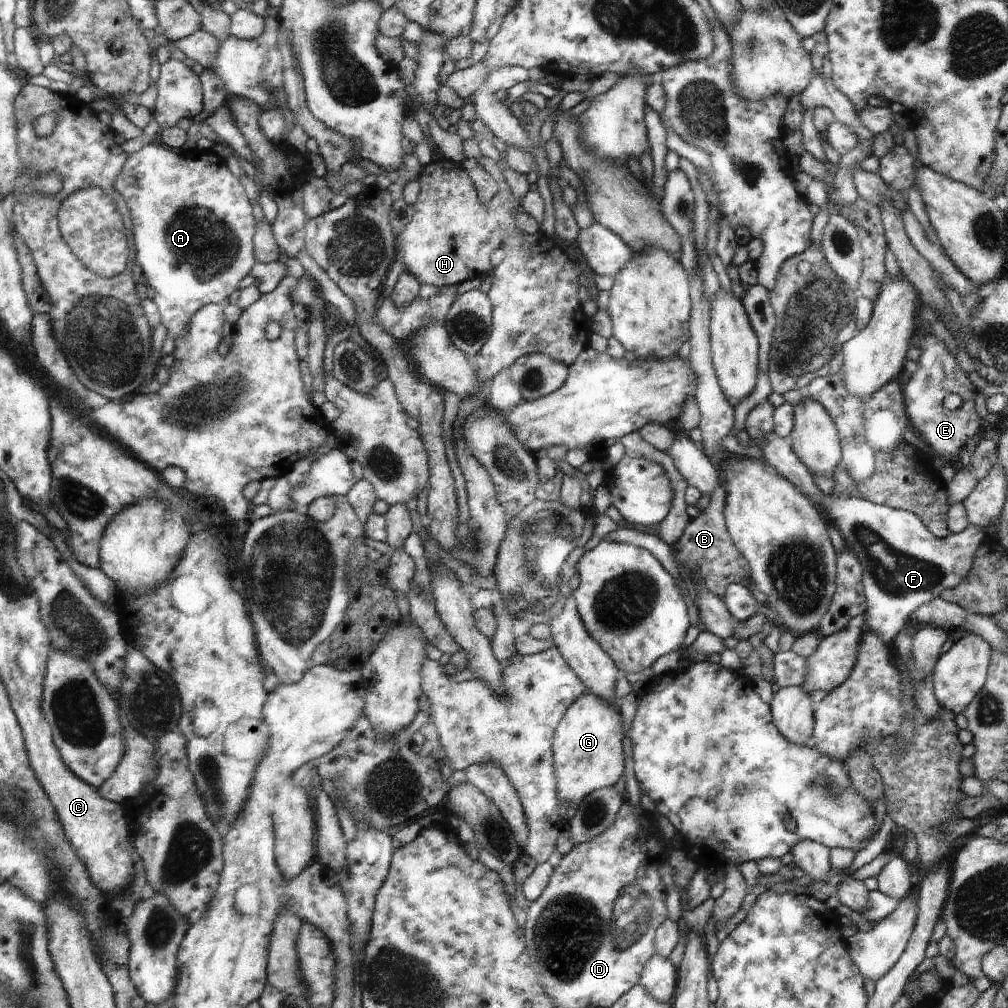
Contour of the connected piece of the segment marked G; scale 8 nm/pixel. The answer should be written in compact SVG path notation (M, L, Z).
M585 692L565 710L553 736L552 750L555 760L553 767L559 781L558 794L562 799L563 815L566 818L574 817L579 810L579 805L596 788L613 787L618 780L621 780L620 776L624 772L622 740L625 736L626 733L622 730L622 718L618 714L618 708L614 710L612 704L598 698L595 694Z

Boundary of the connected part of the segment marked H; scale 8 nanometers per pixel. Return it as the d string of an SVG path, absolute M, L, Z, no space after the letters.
M444 158L437 162L431 160L423 168L417 180L420 183L420 193L413 204L412 220L399 234L399 247L405 268L418 279L421 285L434 284L438 288L444 288L444 286L459 285L465 280L488 275L488 272L493 270L493 266L490 266L490 254L492 250L501 246L501 242L516 232L520 232L522 236L532 236L533 232L526 232L520 228L520 222L534 221L538 225L542 223L544 204L542 204L542 196L536 191L528 189L524 194L517 195L508 188L500 193L500 198L496 198L492 206L488 206L488 203L484 204L479 198L475 183L468 178L461 164Z

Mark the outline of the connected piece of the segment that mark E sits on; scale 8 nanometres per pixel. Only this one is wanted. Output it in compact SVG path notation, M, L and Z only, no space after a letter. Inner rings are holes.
M934 334L925 335L920 346L922 354L917 361L918 369L903 389L910 428L938 455L956 458L966 440L980 430L982 418L974 407L978 390L972 385L969 375L956 363L955 357L947 351L944 343ZM954 393L962 398L962 406L950 410L941 404L941 400Z

